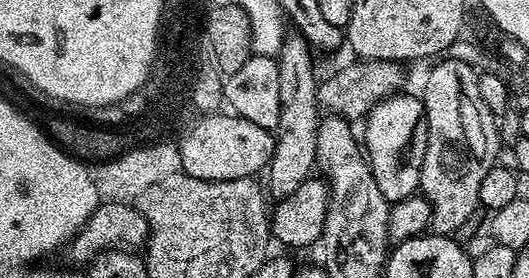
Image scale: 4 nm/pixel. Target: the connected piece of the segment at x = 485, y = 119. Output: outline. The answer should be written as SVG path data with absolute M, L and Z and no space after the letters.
M440 59L435 69L427 76L427 85L421 91L421 99L423 102L423 110L425 113L425 158L421 162L421 178L419 179L419 192L424 198L431 203L431 222L429 225L430 231L437 236L451 236L455 234L458 228L463 228L467 224L467 219L474 214L475 211L480 211L479 195L481 194L481 178L485 178L485 174L493 167L496 167L499 156L499 128L497 125L497 117L489 110L489 106L485 106L485 102L481 102L481 86L479 85L480 73L476 69L466 65L465 62L455 61L450 59Z

